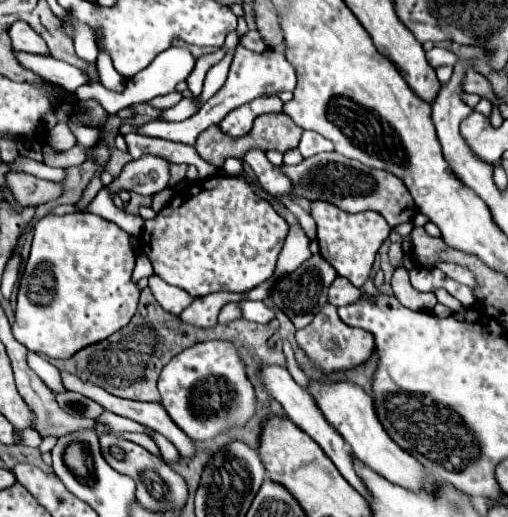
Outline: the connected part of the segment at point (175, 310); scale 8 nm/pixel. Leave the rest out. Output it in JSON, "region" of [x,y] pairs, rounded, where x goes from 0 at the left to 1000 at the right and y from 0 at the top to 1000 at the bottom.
{"region":[[[299,530],[291,538],[291,553],[307,576],[307,584],[331,600],[335,607],[354,607],[374,584],[378,584],[378,573],[366,565],[366,561],[354,561],[346,553],[335,553],[327,549],[319,538],[311,538],[307,530]]]}

